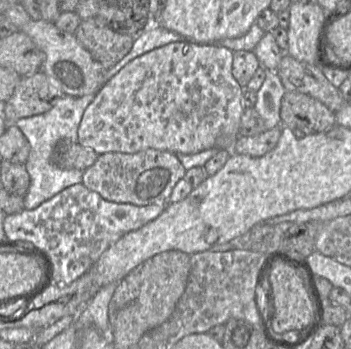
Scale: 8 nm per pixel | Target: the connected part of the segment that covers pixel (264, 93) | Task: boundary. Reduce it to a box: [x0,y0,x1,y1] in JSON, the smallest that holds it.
[253,69,286,130]

